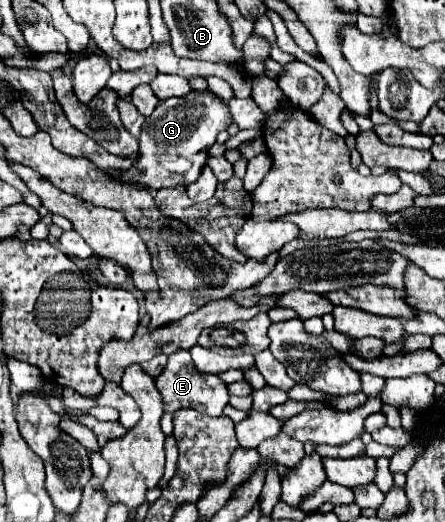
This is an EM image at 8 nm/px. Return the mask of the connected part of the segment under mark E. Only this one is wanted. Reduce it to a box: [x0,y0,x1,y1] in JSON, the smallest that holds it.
[156,350,228,416]

